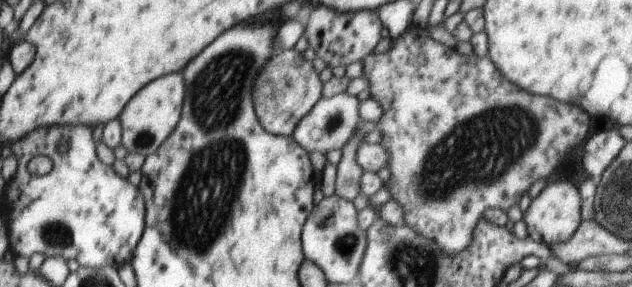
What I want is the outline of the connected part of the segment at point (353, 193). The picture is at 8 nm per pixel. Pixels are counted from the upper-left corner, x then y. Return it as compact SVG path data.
M362 120L358 136L343 149L337 175L336 194L347 200L355 200L362 192L362 178L366 170L358 163L358 148L365 142L363 138L368 132L373 132L378 124Z

